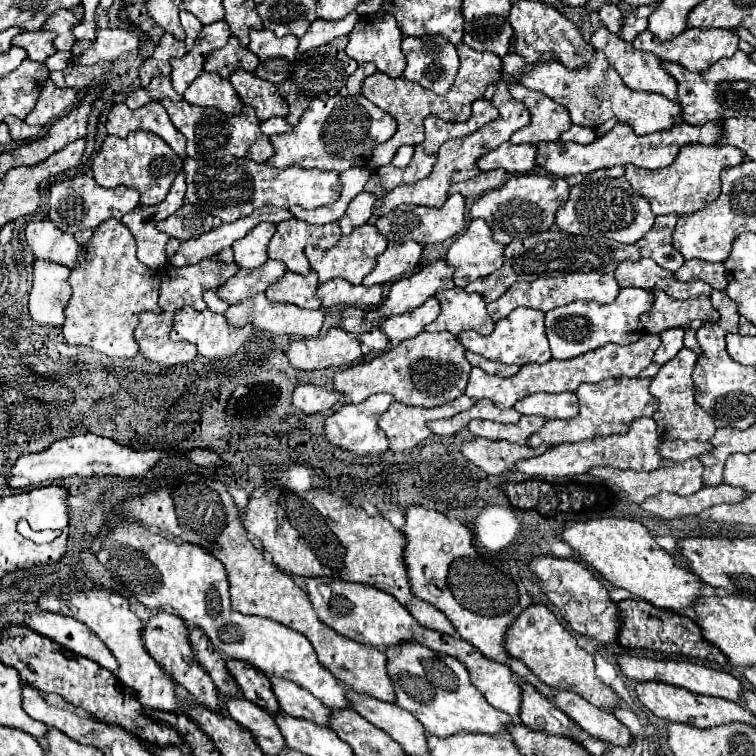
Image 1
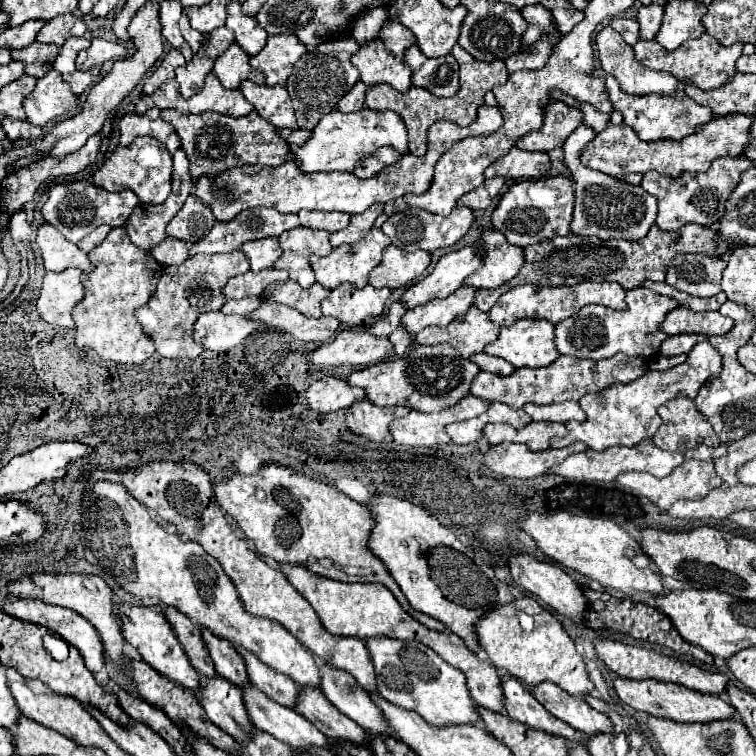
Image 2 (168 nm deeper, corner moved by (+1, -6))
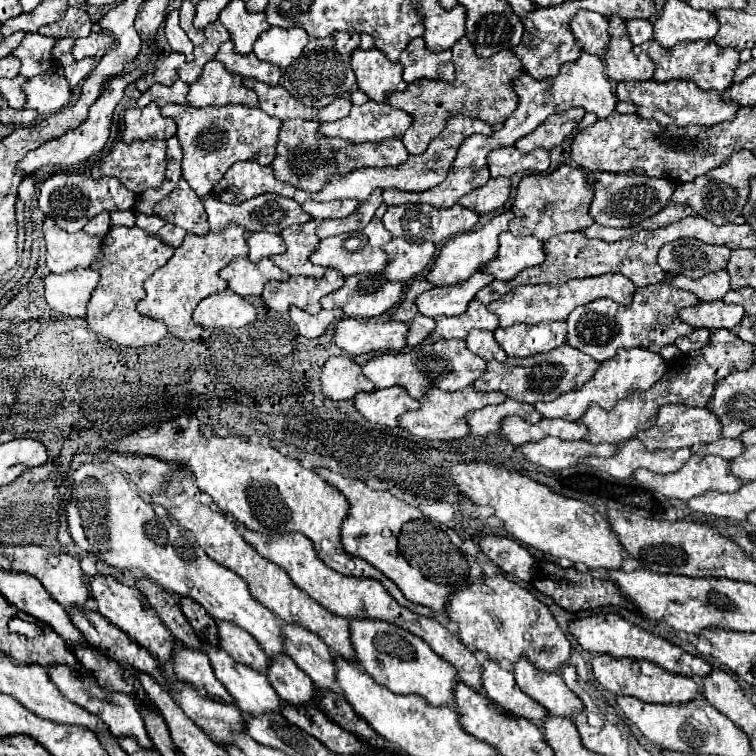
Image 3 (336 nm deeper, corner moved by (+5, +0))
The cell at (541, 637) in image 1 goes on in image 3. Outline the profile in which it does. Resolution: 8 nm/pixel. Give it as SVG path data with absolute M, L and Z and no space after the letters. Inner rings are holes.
M500 573L496 577L484 577L450 595L446 615L448 621L456 621L458 637L466 647L486 653L504 667L510 667L520 655L526 655L538 669L554 671L570 659L570 641L554 621L550 609L528 589Z

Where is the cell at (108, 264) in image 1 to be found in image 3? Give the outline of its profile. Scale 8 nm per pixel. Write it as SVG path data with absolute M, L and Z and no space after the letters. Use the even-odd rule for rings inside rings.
M112 227L106 235L102 257L92 263L92 269L100 273L100 283L92 293L88 303L88 327L118 345L126 347L140 347L140 345L154 345L158 343L168 331L166 323L146 319L136 311L140 299L146 297L144 281L162 265L170 261L174 255L174 247L164 243L158 235L150 235L140 227Z

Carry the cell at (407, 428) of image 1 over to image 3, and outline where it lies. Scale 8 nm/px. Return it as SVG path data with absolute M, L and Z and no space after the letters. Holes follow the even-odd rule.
M431 387L421 398L421 407L418 411L412 411L400 417L400 427L404 427L416 437L452 441L470 433L470 427L466 423L466 413L474 409L482 409L484 405L490 405L490 403L504 403L504 401L506 401L506 395L502 393L480 393L476 389L462 389L462 391L450 393L450 391L440 391L436 387Z

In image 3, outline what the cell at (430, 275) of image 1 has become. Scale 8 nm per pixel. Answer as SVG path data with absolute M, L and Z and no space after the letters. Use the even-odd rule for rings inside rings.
M506 211L498 217L494 217L490 223L486 223L482 229L476 229L476 231L468 231L468 233L460 233L456 237L452 237L440 251L440 255L436 257L434 265L432 265L432 271L428 273L428 281L434 283L436 287L442 287L442 285L458 285L462 283L464 279L468 279L474 271L480 269L480 265L492 261L496 255L498 255L498 235L502 231L508 231L508 223L514 219L514 213L512 211Z

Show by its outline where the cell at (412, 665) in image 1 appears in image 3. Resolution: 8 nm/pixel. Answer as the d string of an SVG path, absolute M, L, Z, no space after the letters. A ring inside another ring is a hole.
M352 619L350 639L356 651L356 661L372 675L380 685L398 695L420 695L430 705L452 705L456 687L456 669L440 659L424 639L378 619Z

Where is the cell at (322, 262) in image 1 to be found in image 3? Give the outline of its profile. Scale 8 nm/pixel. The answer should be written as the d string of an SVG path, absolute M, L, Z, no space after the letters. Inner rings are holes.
M374 217L364 227L364 241L358 251L348 251L344 247L348 237L348 233L342 233L322 239L318 251L310 257L310 261L314 265L338 269L344 277L352 273L380 273L386 267L388 255L384 253L382 245L388 243L392 235L382 225L382 219Z

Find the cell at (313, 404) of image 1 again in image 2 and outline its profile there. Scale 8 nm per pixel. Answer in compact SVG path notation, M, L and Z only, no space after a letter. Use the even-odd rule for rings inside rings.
M326 377L324 381L316 381L308 387L306 399L312 411L332 413L338 409L348 409L354 401L364 399L364 391L350 387L344 379Z

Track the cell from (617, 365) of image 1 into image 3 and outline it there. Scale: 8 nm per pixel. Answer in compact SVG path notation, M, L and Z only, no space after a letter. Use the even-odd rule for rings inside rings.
M568 343L548 351L546 355L532 355L526 359L508 357L506 361L490 361L482 379L474 383L476 391L502 391L506 397L522 401L522 403L538 403L538 401L554 401L556 397L580 389L598 369L598 361L590 359L586 353L572 349Z

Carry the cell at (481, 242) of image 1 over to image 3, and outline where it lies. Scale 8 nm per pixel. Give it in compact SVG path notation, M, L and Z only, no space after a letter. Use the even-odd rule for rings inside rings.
M506 231L500 235L498 257L492 259L484 271L492 273L496 279L508 281L522 269L540 265L544 259L544 241L534 237L514 237Z

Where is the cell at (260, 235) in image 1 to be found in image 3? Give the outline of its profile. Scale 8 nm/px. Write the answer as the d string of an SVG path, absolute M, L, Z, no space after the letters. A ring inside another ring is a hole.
M266 231L252 233L250 239L248 239L248 245L250 245L248 259L254 261L254 263L260 261L262 257L272 257L272 255L286 251L282 237L276 235L276 233L266 233Z

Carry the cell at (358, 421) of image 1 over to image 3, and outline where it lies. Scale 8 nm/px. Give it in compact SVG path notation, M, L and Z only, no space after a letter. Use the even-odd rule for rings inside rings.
M390 387L390 389L378 389L374 393L358 393L354 397L356 409L372 423L396 427L398 417L406 411L414 411L420 408L421 403L410 397L404 387Z

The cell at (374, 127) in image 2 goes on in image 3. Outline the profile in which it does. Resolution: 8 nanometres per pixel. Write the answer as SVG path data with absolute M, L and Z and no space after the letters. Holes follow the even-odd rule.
M368 101L360 107L352 107L350 115L332 123L322 123L320 131L326 137L344 137L354 143L382 141L388 137L402 137L412 125L412 117L406 111L394 109L388 103Z

